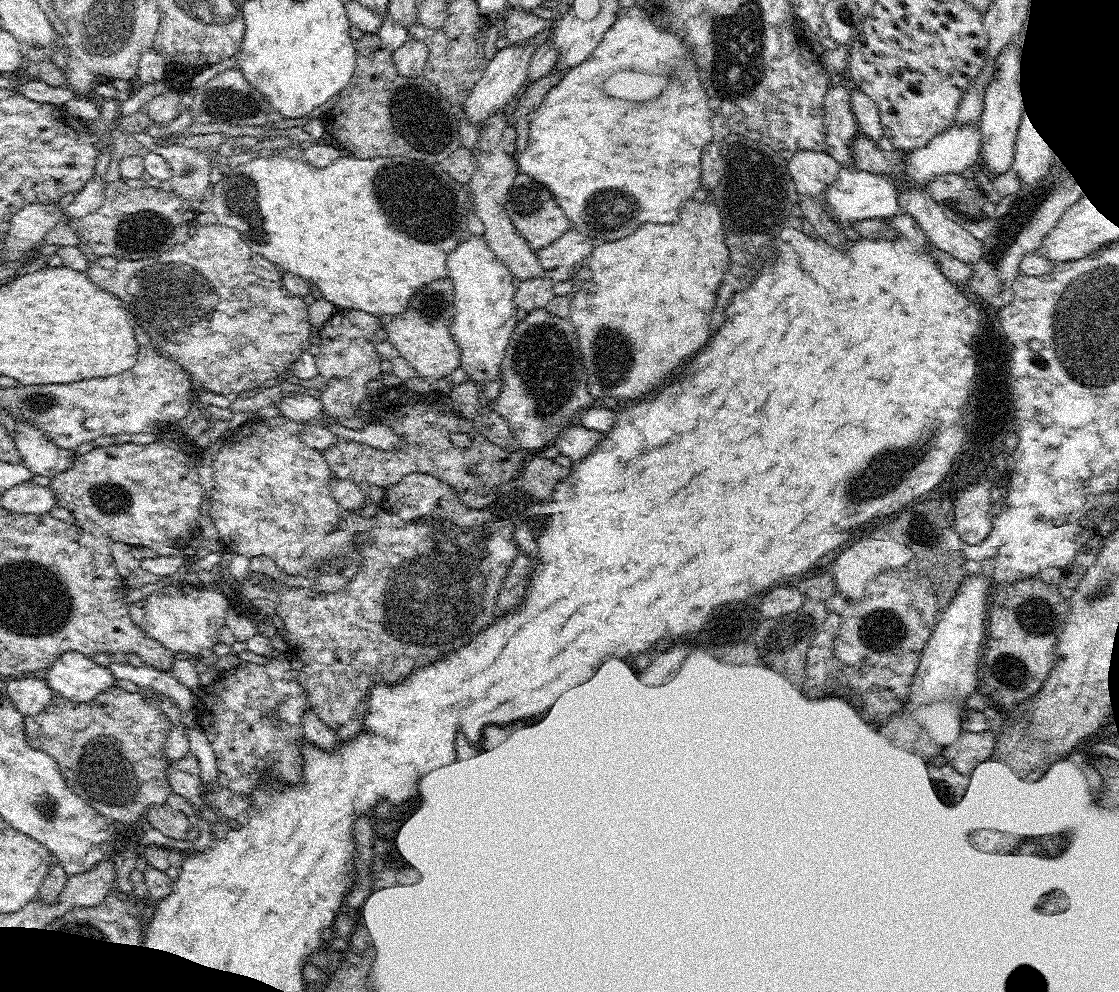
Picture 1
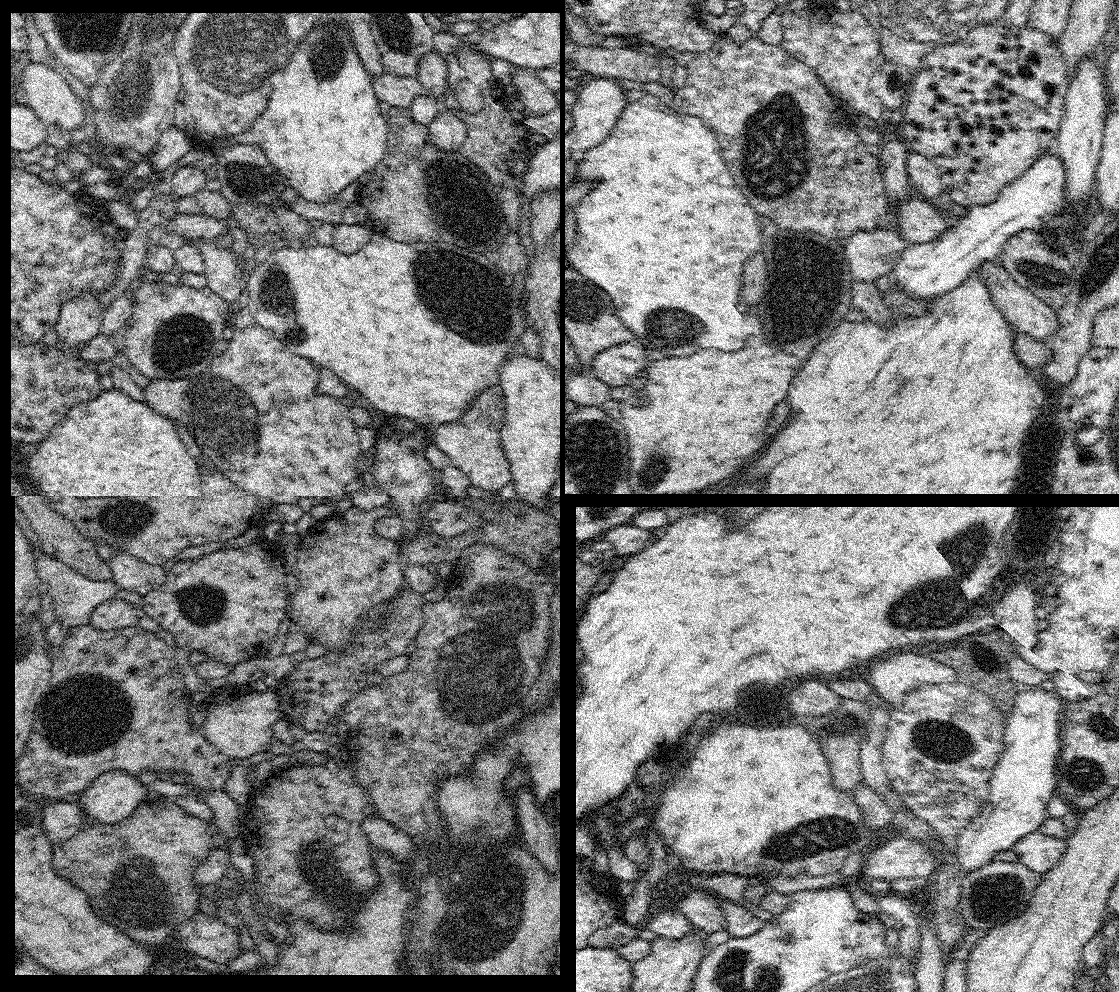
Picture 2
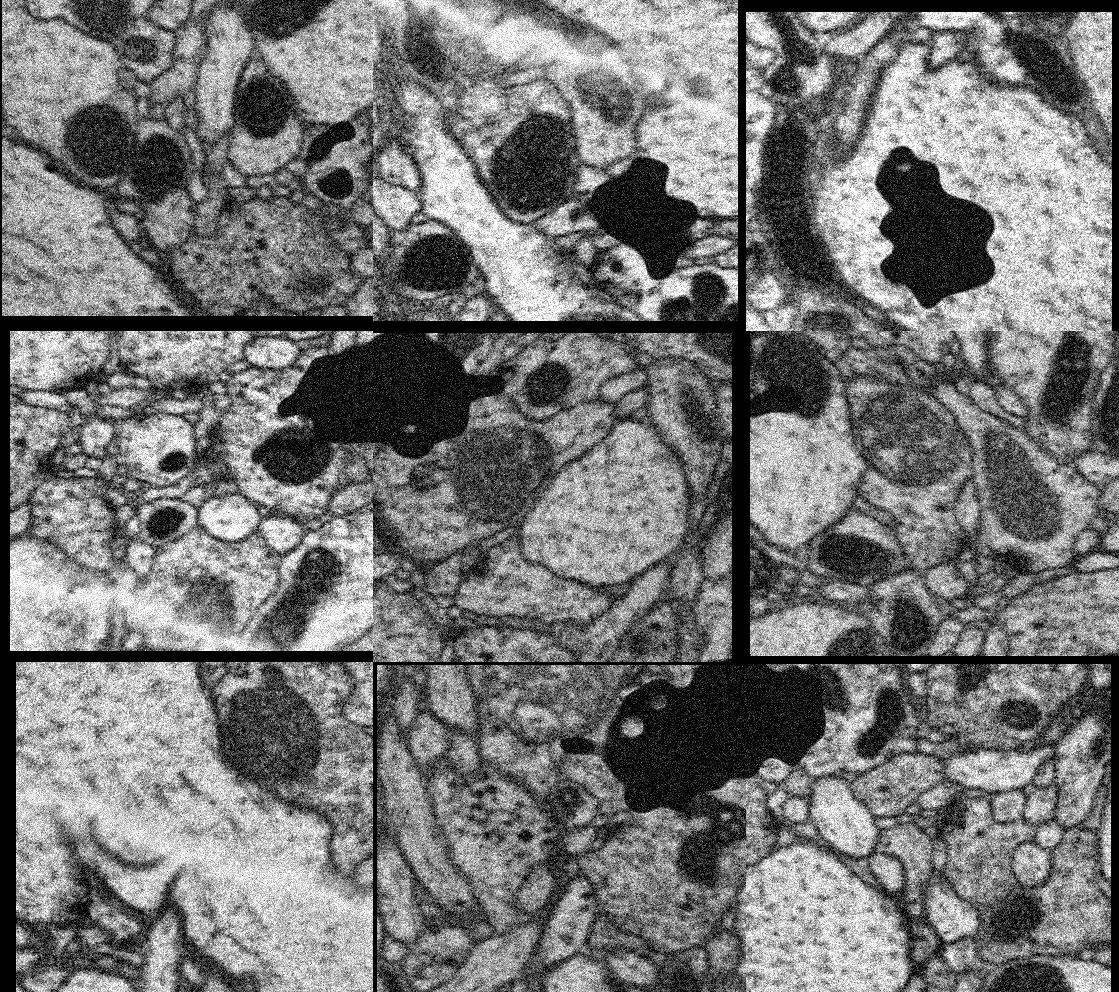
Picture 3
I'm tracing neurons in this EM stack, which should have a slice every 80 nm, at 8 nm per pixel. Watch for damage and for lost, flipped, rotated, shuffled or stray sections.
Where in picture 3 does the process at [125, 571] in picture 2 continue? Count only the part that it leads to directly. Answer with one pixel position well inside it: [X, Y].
[590, 647]

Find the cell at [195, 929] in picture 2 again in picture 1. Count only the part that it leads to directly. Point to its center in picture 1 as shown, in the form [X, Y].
[165, 818]

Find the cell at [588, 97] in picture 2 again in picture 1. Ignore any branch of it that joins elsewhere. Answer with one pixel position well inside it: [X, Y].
[582, 27]

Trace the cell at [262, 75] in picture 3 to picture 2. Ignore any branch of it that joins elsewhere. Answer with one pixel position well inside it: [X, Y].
[473, 446]

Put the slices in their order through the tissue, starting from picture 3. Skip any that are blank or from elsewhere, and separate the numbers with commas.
3, 1, 2

